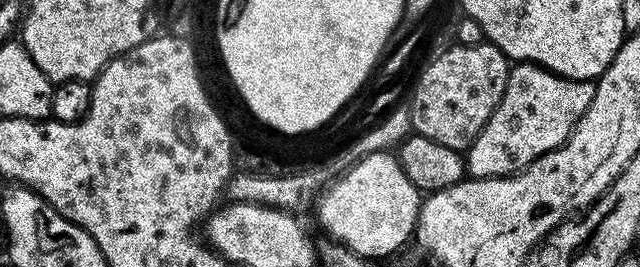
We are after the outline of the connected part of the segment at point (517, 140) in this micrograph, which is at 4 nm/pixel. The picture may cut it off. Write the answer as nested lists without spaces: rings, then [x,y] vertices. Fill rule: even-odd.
[[[514,63],[509,69],[507,90],[503,90],[499,106],[495,106],[491,118],[487,118],[483,130],[464,153],[466,173],[475,180],[488,176],[513,176],[543,154],[554,152],[568,140],[587,106],[591,106],[591,98],[595,98],[596,89],[597,85],[592,80],[568,80],[551,70],[540,68],[538,64]]]

